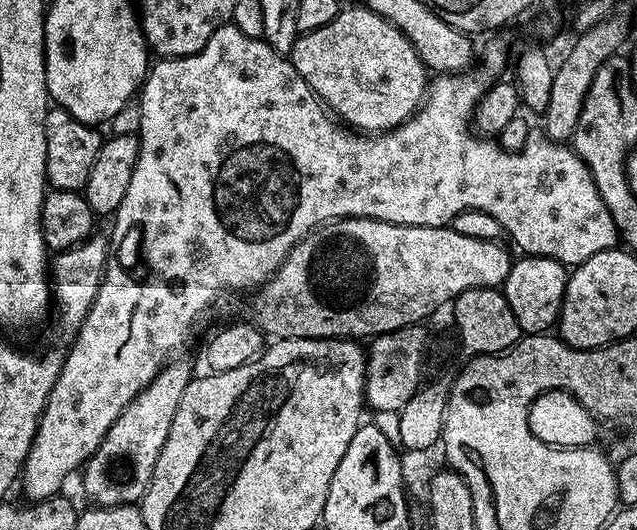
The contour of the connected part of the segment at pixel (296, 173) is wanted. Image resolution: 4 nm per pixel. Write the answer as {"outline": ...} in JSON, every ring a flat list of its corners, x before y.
{"outline":[[233,25,222,26,211,35,211,39,207,41,196,53,192,53,188,56,180,56,178,58,159,58,157,62,153,64,147,70,146,80,142,82,140,88,140,98,137,100,136,106,140,111,140,125,138,126,138,160,136,165,132,169,132,181,128,181,128,189,124,192,124,201,120,201,120,205,114,211,112,216,112,222,114,222,114,228,111,229,110,235,108,234,109,242,112,244,112,257,106,260,106,277,100,285,100,289,96,293,96,301,92,305,92,309,88,309,88,313,84,317,84,321,80,325,80,329,73,336,74,344,70,347,70,352,65,352,62,368,60,369,60,377,56,377,56,385,52,385,52,393,46,398,46,408,44,413,40,417,38,422,38,428,36,429,36,437,32,441,32,445,28,449,28,457,24,461,22,466,22,473,20,476,20,488,27,496,25,497,30,501,37,501,40,499,52,499,59,494,58,491,66,483,66,478,70,474,77,472,79,468,85,464,86,460,90,459,96,453,96,449,100,445,100,441,104,441,104,437,108,433,108,429,112,429,112,425,116,421,116,417,120,417,120,413,124,413,124,409,131,403,138,394,153,381,155,377,159,375,162,368,167,363,171,362,194,338,198,335,197,323,202,323,206,319,206,314,209,313,210,307,214,307,218,302,221,301,225,295,234,295,237,291,250,291,253,292,255,289,262,286,262,284,270,280,271,275,275,275,278,272,278,266,285,261,288,257,288,253,292,250,300,240,302,240,309,231,313,231,314,228,322,226,323,223,332,223,336,219,379,219,380,221,388,221,389,223,395,223,396,225,412,225,413,227,444,227,453,224,454,218,460,213,465,211,479,211,480,213,488,213,488,217,496,217,496,221,500,221,503,232,519,247,519,252,525,253,526,255,539,255,540,257,548,257,554,259,558,263,566,264,567,268,573,269,578,266,579,263,588,261,588,257,592,257,596,253,601,251,608,251,619,246,620,240,618,237,618,230,616,225,612,221,612,213,608,213,608,205,604,205,604,201,600,197,600,193,596,189,596,185,592,181,592,173,587,167,579,166,578,171,558,171,558,166,562,163,562,151,557,142,554,141,531,141,523,151,505,151,504,148,493,138,490,137,476,137,475,132,472,130,472,120,474,118,474,107,482,99,482,95,486,92,487,87,492,82,492,77,498,77,502,70,506,67,506,51,501,47,500,44,494,43,486,52,481,52,480,63,482,59,482,67,475,66,473,69,461,74,461,75,440,75,435,74,433,78,429,80,426,88,426,98,422,100,422,106,415,111,413,117,408,121,404,121,398,127,392,131,384,131,381,133,359,133,345,125,343,125,327,108,324,106,321,99,319,99,317,93,308,85,308,81,304,81,304,77,300,77,300,73,296,73,296,69,290,64,289,58,283,52,272,49,266,44,265,39,253,39,248,37,244,33,240,33,240,29,236,29]]}

